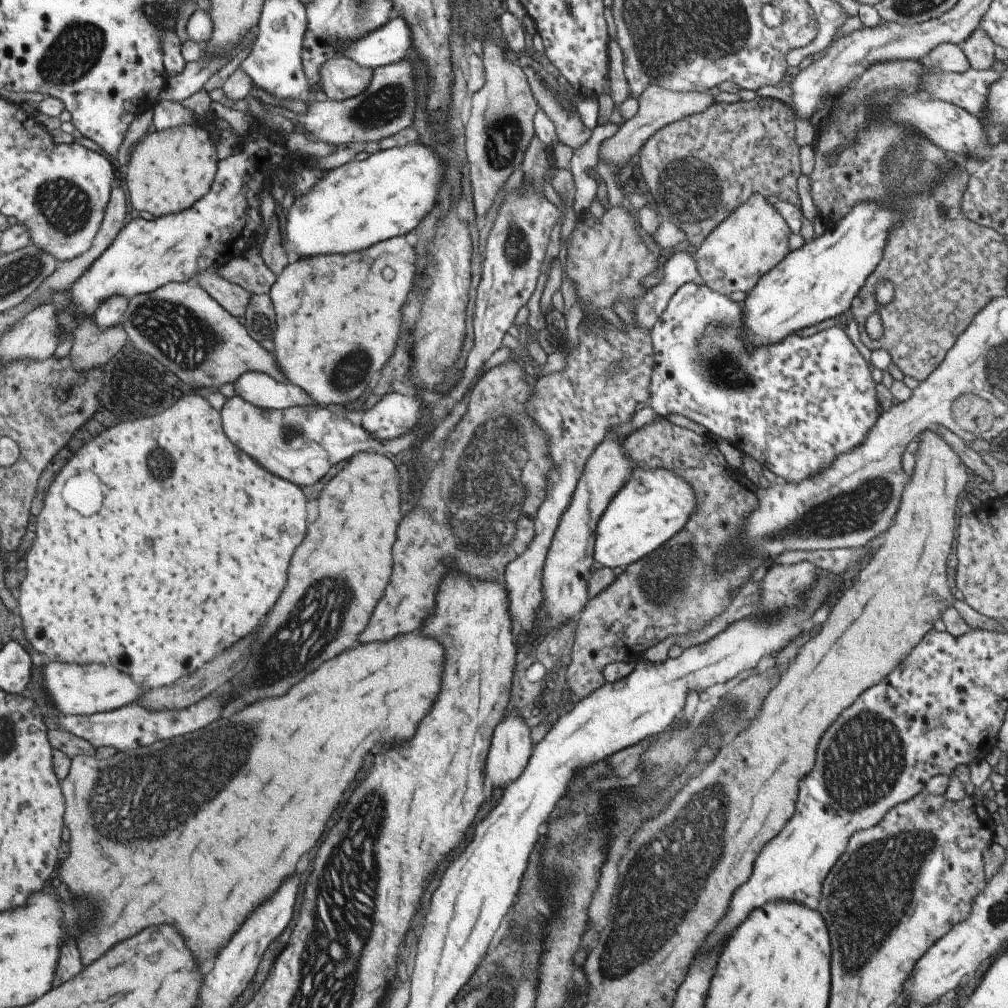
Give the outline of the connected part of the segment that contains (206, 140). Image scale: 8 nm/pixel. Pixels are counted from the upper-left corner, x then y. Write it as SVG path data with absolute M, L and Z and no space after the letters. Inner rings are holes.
M199 124L173 126L150 134L145 133L136 142L125 170L123 184L127 188L129 204L134 210L149 212L154 217L189 208L207 194L220 156L215 148L213 133L210 134Z

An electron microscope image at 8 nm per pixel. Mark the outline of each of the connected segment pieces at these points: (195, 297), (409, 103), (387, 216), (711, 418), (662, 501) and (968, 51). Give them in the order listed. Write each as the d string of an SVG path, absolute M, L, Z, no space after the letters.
M196 281L172 282L132 296L122 316L120 325L135 350L147 352L189 386L218 388L245 372L265 374L275 382L286 381L272 352L255 342L241 321L225 312Z
M401 60L373 69L369 85L355 97L325 102L309 100L304 113L296 116L301 132L315 141L334 145L377 142L410 127L416 106L413 68L409 61Z
M416 142L403 147L378 150L362 162L354 159L325 171L309 191L294 198L291 206L287 208L286 218L281 217L280 223L286 224L281 234L281 247L290 258L347 254L365 250L381 240L388 240L414 230L437 203L436 193L444 172L443 163L436 153Z
M698 281L683 284L673 293L673 296L669 297L665 310L649 331L653 348L653 370L651 370L651 382L649 382L649 402L646 406L649 406L660 417L679 414L695 424L701 424L707 430L707 435L715 434L715 436L727 440L741 454L752 458L761 467L766 467L779 480L783 479L791 484L797 484L801 480L811 478L813 474L825 470L839 454L845 454L845 452L853 450L855 446L861 446L865 434L869 434L869 428L879 418L881 408L876 399L876 383L871 379L871 371L868 368L871 366L865 362L857 348L849 341L843 326L827 328L806 338L797 336L797 334L789 334L781 342L775 342L771 346L759 346L753 352L747 352L743 332L745 332L745 328L743 328L743 320L741 320L740 302L733 302L727 295L718 293L713 286L710 287L710 285Z
M634 465L631 470L630 479L613 495L597 521L593 535L595 565L612 569L641 560L681 532L697 504L693 486L673 474L673 470L645 470L643 467L639 471Z
M976 27L961 44L961 51L970 68L986 70L992 68L995 62L994 46L989 36L980 27Z

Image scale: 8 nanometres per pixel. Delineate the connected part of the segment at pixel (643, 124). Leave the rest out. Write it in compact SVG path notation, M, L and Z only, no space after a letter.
M656 85L647 86L638 96L637 114L629 118L613 136L603 140L599 147L598 158L604 161L611 169L615 171L627 164L631 170L631 158L640 151L641 146L663 126L671 122L683 119L688 115L699 113L700 111L710 108L714 102L707 93L699 93L696 91L669 91Z

